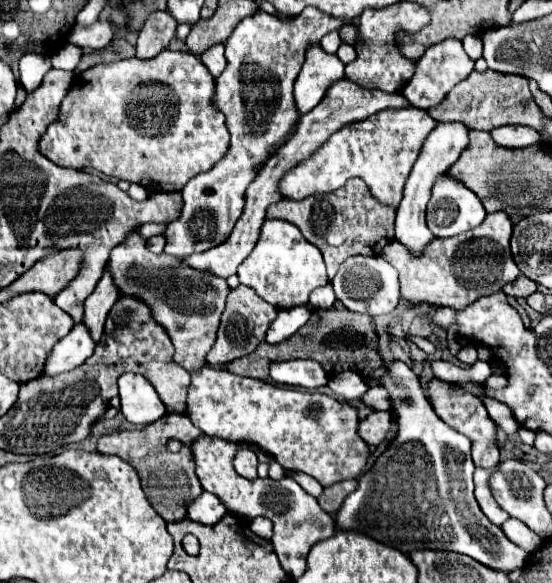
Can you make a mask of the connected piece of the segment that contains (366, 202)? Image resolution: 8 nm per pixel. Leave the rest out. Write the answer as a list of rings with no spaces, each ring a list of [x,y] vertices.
[[[351,178],[351,182],[331,194],[315,194],[299,202],[283,198],[267,208],[267,218],[283,218],[293,222],[309,242],[319,246],[327,264],[329,280],[335,276],[339,264],[349,256],[379,256],[383,246],[395,238],[395,208],[379,204],[359,178]]]

